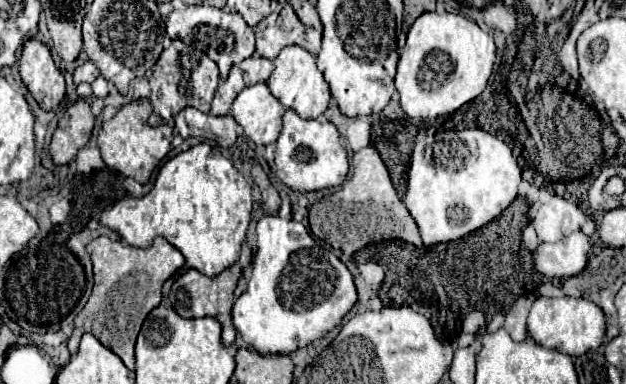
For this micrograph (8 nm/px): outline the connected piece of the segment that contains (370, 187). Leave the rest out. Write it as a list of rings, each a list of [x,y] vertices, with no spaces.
[[[364,147],[356,151],[352,157],[352,167],[354,167],[354,175],[352,179],[346,181],[346,187],[342,191],[334,195],[326,195],[310,207],[312,233],[318,239],[338,247],[344,255],[352,255],[358,249],[384,239],[404,239],[416,247],[422,247],[418,227],[412,215],[408,213],[406,205],[400,201],[378,151],[374,147]]]

